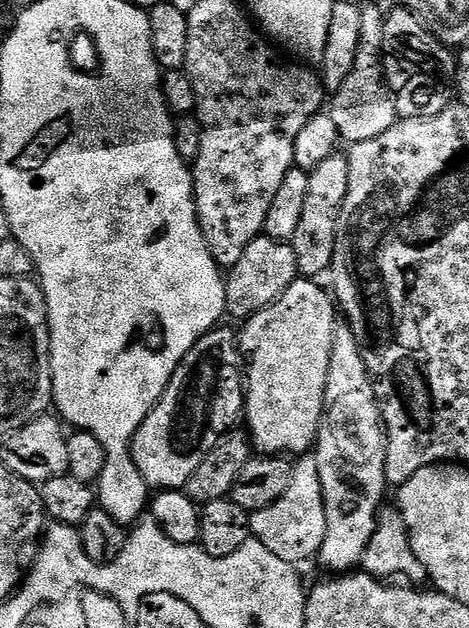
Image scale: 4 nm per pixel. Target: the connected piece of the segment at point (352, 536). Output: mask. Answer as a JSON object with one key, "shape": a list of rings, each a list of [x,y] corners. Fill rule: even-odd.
{"shape":[[[347,328],[337,329],[330,352],[324,415],[320,418],[320,431],[316,433],[314,447],[326,512],[326,538],[322,541],[318,561],[332,570],[328,572],[333,575],[343,576],[355,571],[366,552],[366,544],[370,544],[370,536],[374,536],[376,518],[386,502],[384,490],[389,489],[387,451],[384,417],[356,337]]]}

